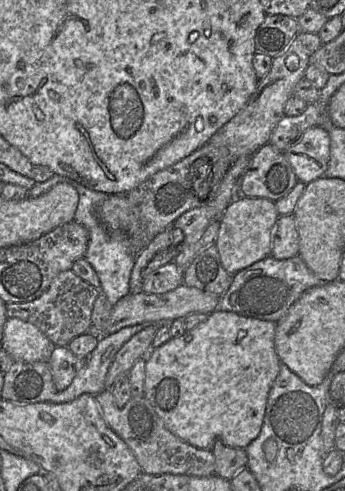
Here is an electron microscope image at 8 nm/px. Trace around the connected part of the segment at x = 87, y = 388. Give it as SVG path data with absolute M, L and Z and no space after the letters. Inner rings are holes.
M153 323L125 327L100 338L94 351L87 357L84 368L75 376L72 383L65 390L53 396L50 402L71 402L82 394L97 395L105 390L106 375L116 354L124 343L149 324Z

